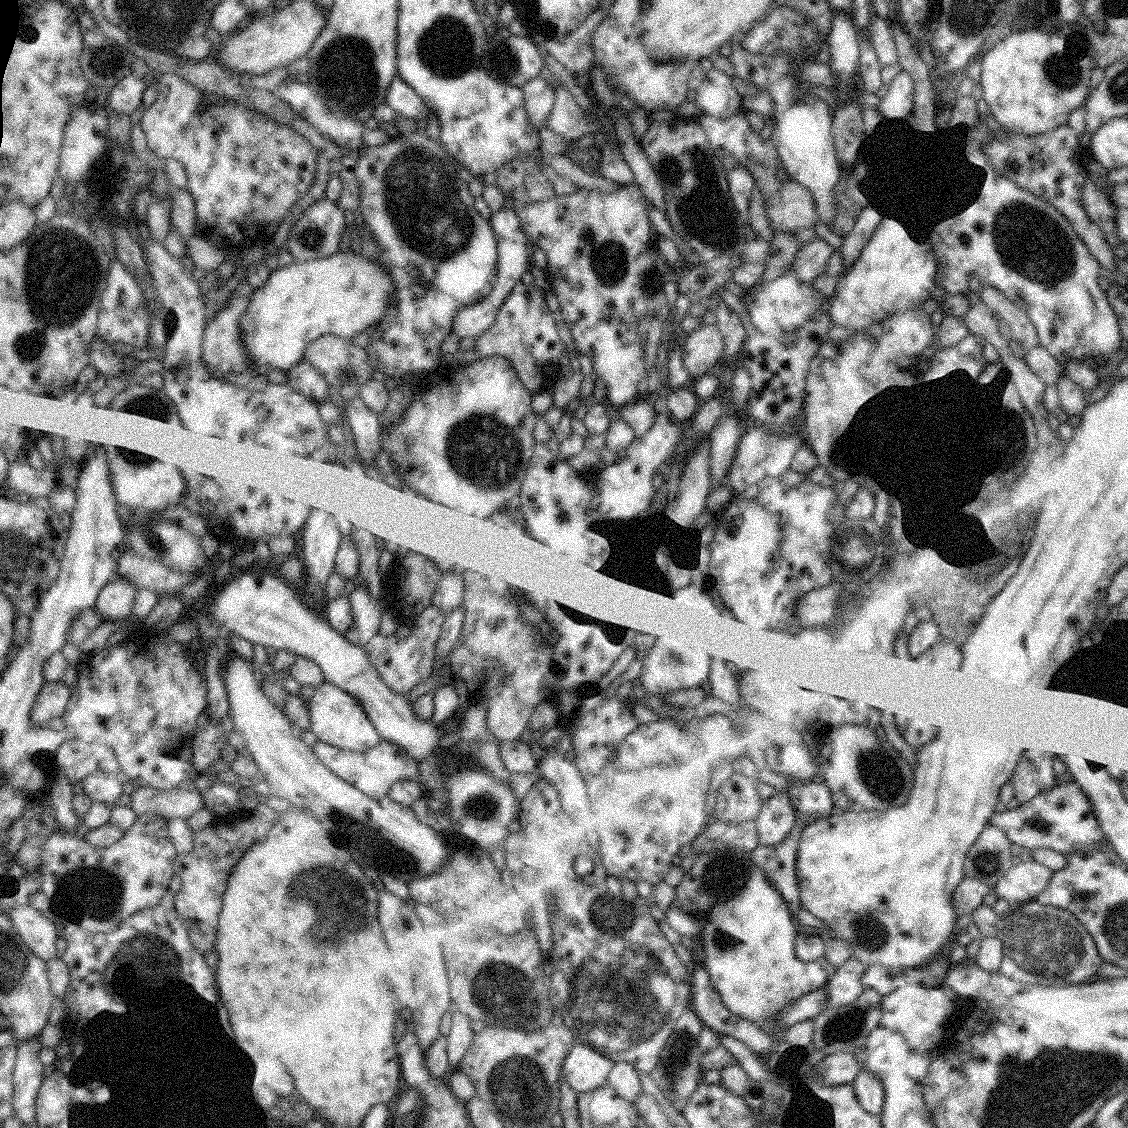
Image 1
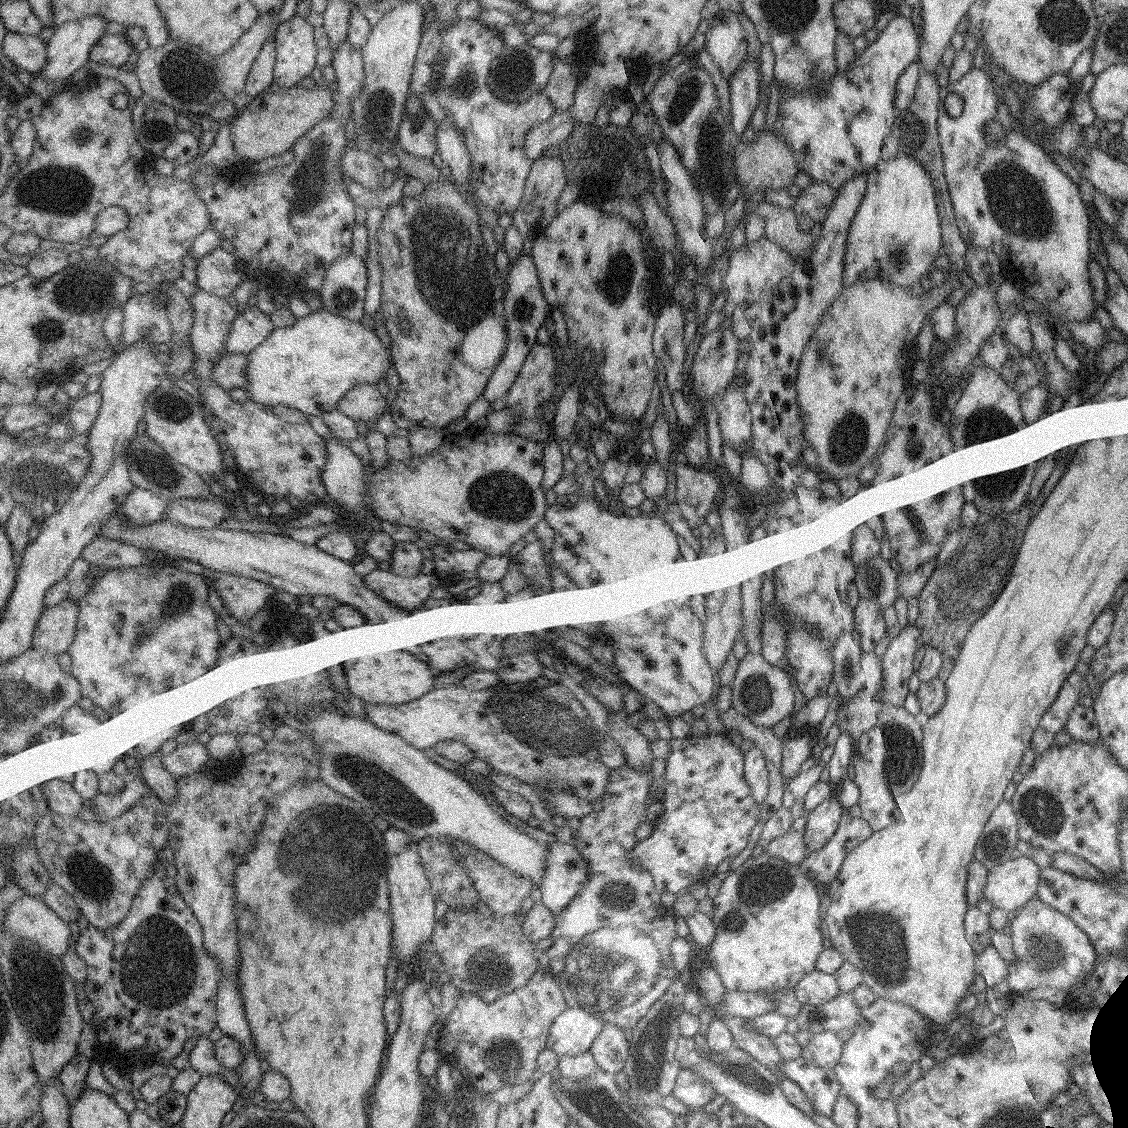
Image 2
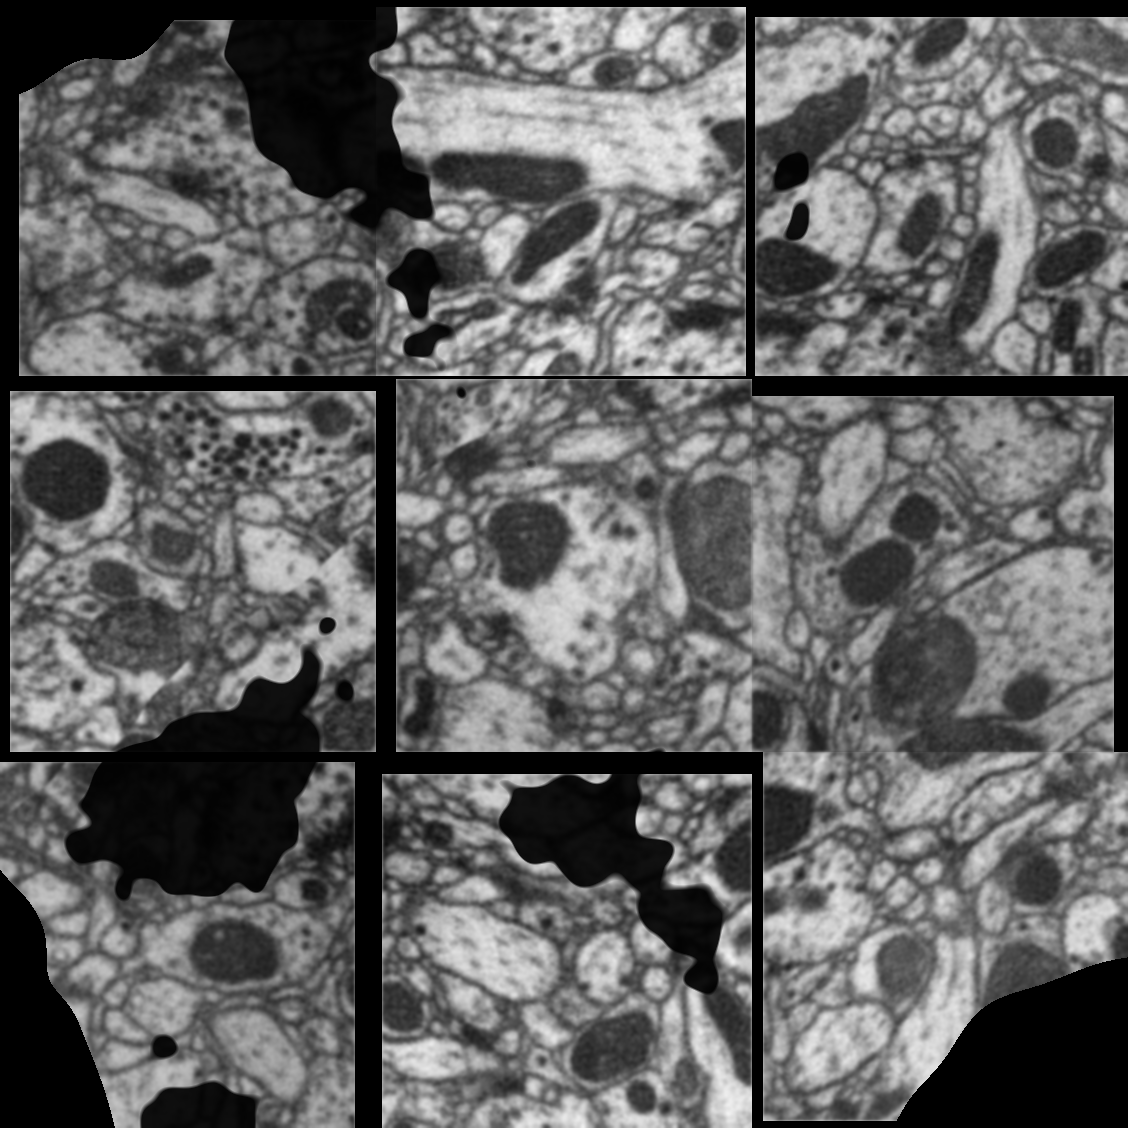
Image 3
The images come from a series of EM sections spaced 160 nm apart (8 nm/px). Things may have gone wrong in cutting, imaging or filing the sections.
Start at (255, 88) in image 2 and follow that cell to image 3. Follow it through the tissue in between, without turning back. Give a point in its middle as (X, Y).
(116, 1022)

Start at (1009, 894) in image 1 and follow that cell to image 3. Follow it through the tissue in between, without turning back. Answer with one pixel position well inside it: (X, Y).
(676, 52)

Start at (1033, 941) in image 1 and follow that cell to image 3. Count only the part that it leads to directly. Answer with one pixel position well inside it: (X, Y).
(641, 23)

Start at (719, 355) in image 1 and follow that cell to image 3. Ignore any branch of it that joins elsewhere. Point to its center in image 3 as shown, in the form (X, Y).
(264, 508)

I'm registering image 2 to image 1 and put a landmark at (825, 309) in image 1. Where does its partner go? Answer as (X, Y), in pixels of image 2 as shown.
(816, 289)

